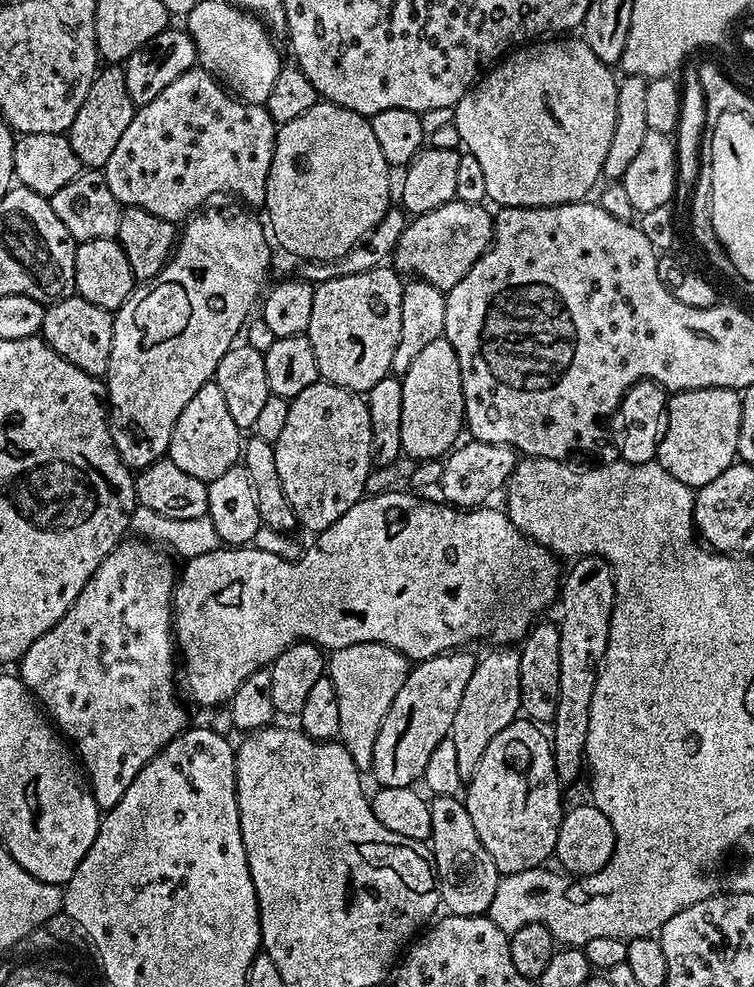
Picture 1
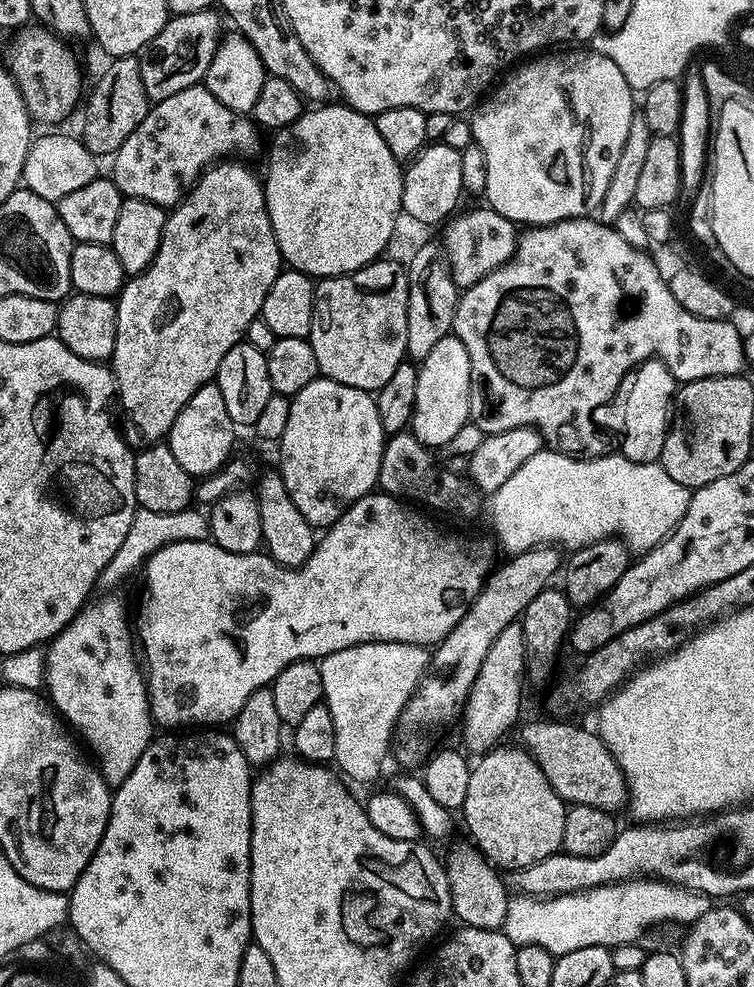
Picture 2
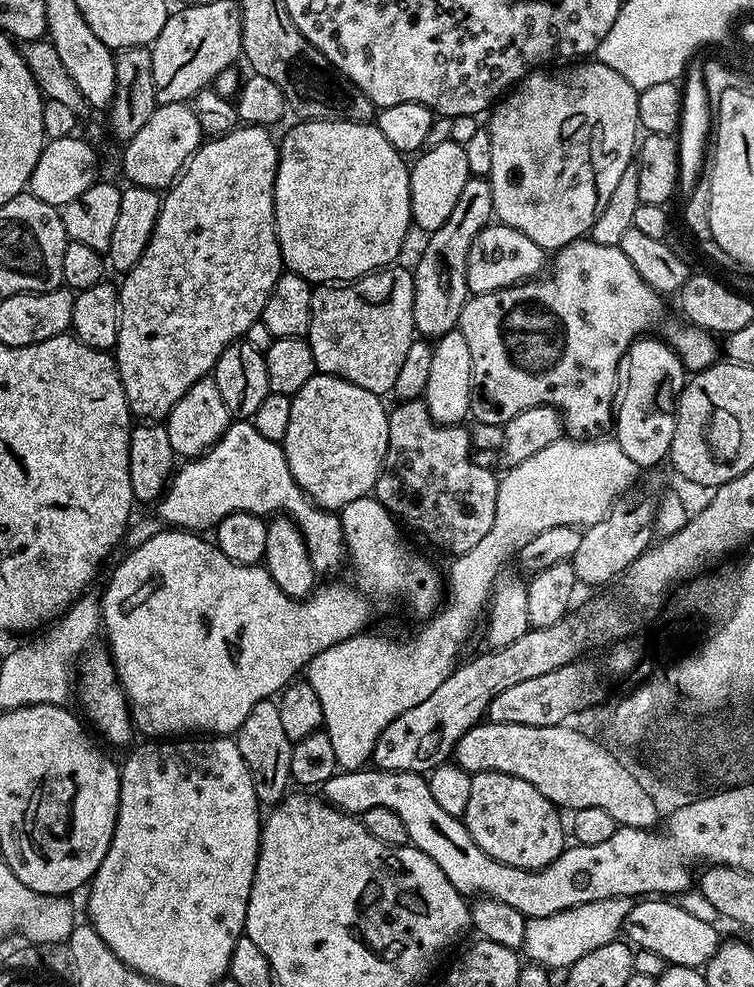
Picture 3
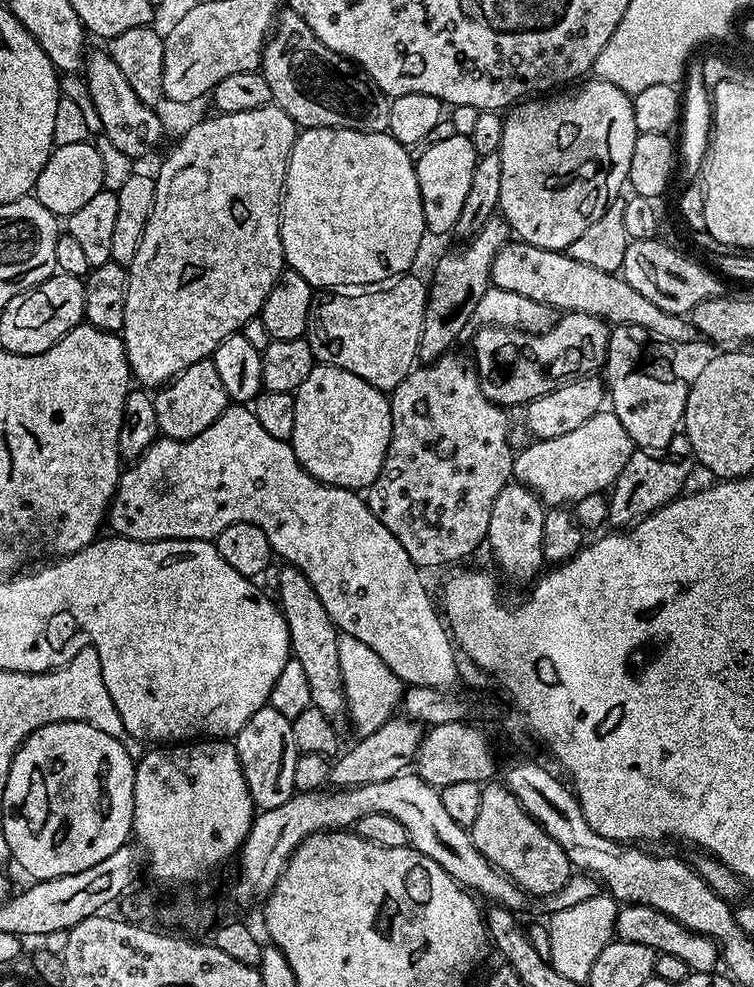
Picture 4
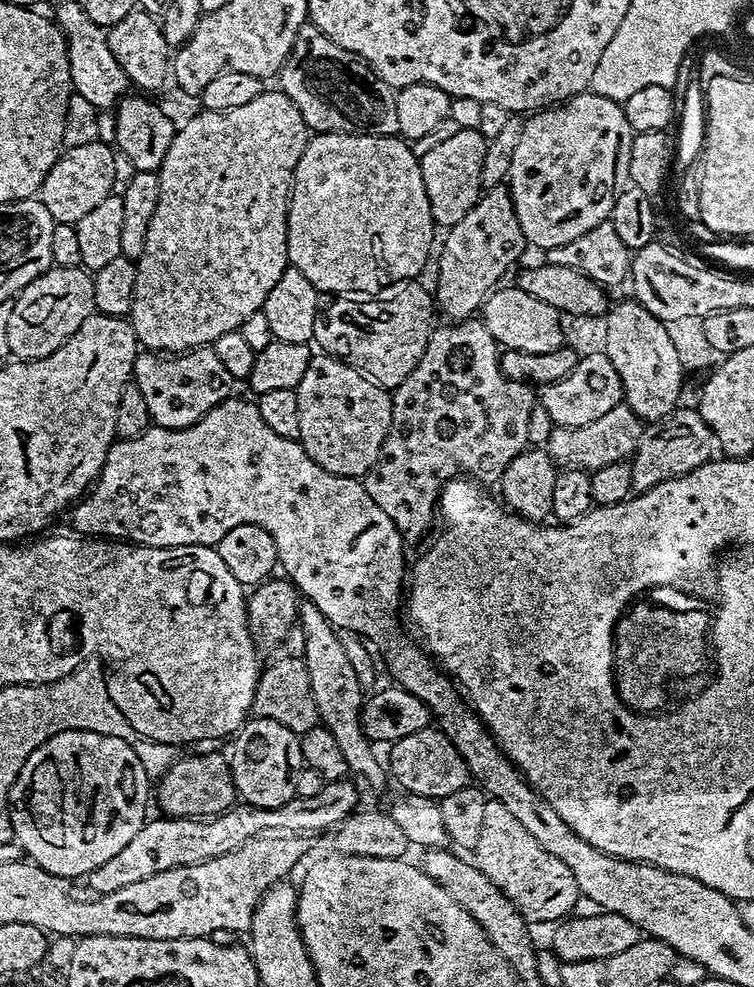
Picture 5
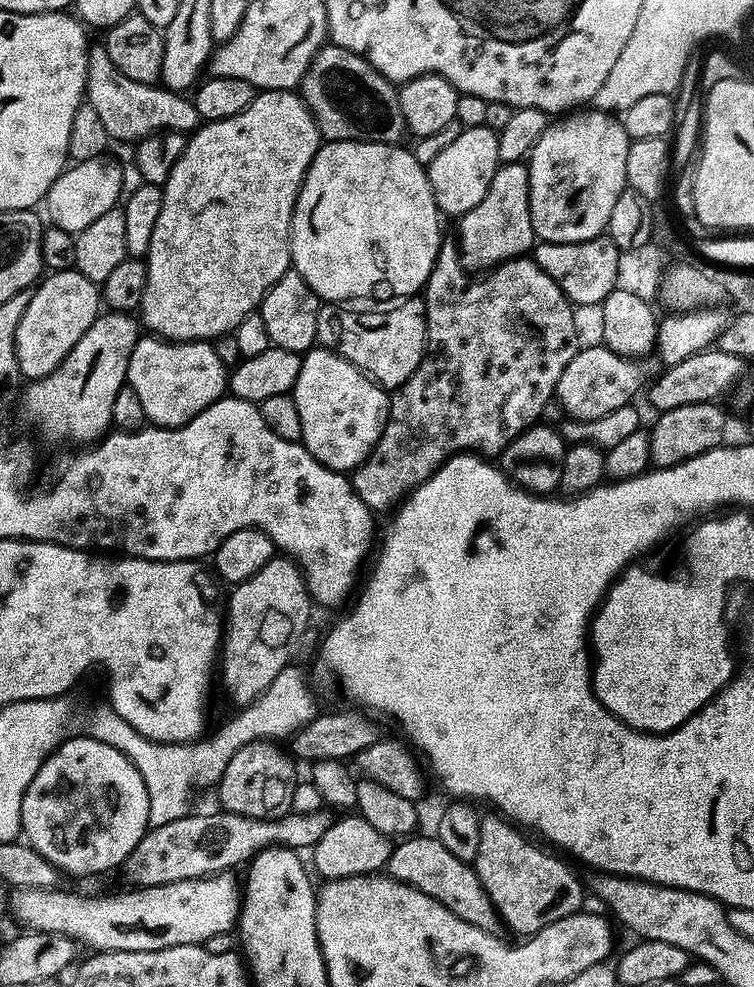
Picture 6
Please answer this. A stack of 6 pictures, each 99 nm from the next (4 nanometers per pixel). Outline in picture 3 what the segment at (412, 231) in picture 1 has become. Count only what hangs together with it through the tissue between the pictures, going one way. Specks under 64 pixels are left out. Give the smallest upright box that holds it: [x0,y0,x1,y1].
[464,222,546,296]

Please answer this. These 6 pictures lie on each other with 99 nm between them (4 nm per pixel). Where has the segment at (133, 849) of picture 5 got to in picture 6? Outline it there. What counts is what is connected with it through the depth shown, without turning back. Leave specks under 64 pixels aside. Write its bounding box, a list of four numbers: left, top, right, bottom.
[138,810,334,882]

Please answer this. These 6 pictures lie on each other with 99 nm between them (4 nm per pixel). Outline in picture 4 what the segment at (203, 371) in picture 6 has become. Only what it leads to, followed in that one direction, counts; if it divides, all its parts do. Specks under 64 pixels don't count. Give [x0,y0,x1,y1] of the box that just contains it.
[154,358,230,440]

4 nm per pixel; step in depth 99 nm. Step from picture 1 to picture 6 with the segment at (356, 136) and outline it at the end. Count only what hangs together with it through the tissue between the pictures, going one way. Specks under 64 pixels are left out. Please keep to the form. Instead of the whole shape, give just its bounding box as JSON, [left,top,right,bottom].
[292,140,442,302]

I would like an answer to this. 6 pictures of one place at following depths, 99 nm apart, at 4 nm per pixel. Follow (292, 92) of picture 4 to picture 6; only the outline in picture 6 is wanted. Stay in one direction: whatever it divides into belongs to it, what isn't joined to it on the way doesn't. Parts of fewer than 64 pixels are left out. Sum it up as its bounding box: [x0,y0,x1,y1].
[298,42,409,144]

